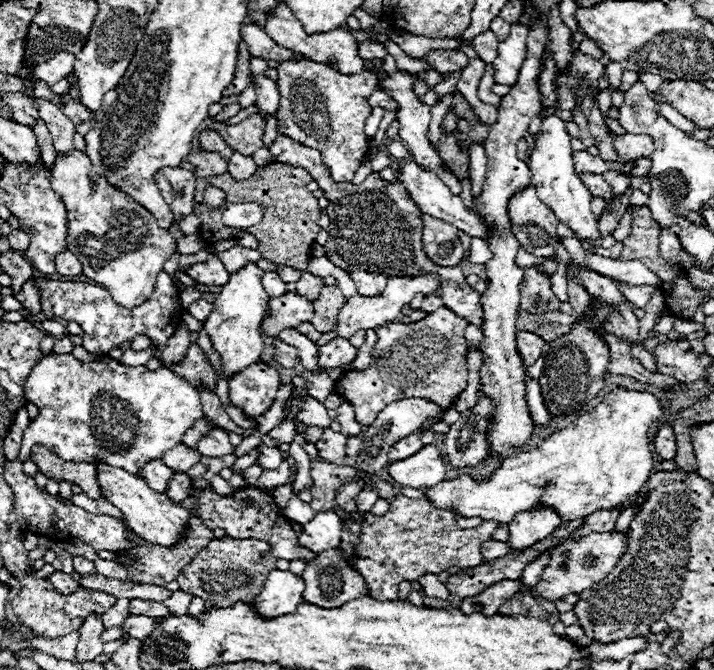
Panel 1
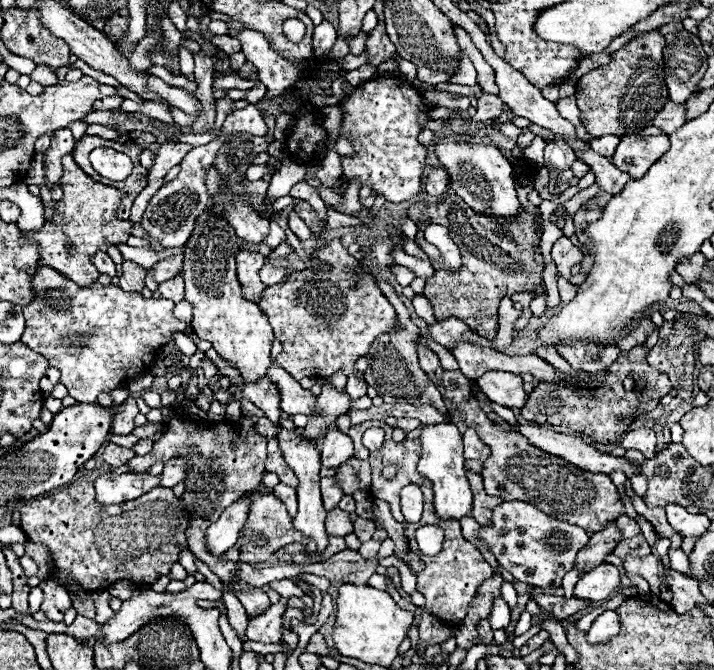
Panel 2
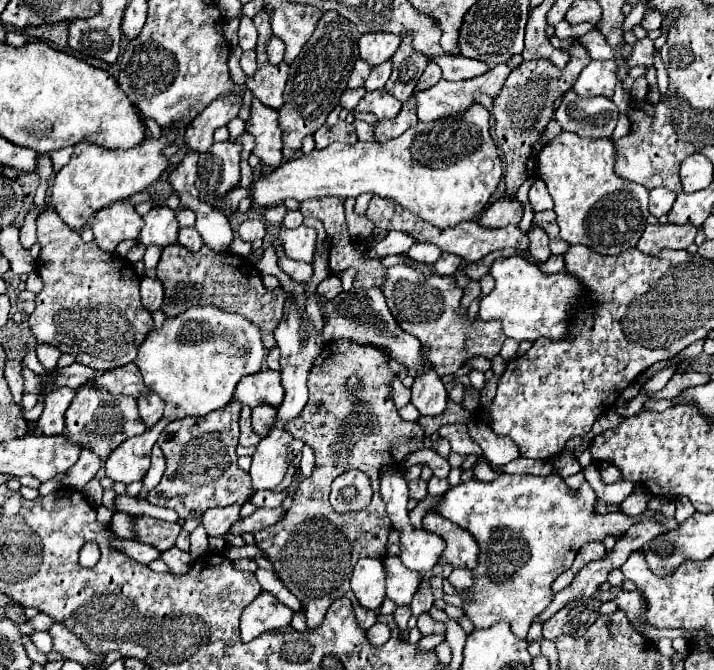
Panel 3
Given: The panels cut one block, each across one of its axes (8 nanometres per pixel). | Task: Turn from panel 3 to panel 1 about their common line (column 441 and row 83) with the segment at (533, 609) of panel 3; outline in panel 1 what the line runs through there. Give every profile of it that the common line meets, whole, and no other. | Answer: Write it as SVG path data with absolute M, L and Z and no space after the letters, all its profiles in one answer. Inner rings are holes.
M512 24L506 42L498 42L498 60L494 60L494 80L512 86L518 80L520 66L526 60L526 38L530 28L526 24Z

